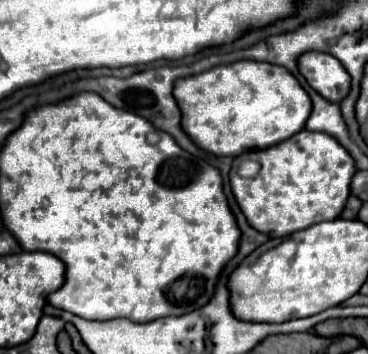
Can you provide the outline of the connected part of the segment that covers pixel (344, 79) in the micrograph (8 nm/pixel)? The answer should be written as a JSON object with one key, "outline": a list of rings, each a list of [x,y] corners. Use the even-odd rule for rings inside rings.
{"outline":[[[307,51],[299,57],[297,65],[307,83],[327,101],[339,103],[347,97],[351,77],[347,77],[347,71],[333,55],[323,51]]]}

